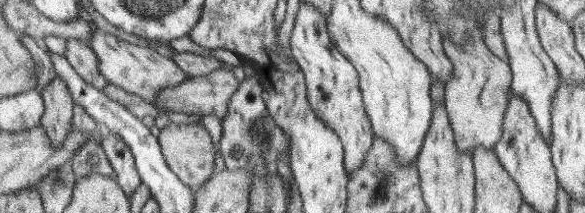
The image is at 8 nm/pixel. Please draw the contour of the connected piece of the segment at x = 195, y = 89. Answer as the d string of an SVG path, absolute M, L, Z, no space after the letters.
M219 69L209 73L207 76L192 76L187 81L183 81L181 85L161 89L157 99L153 101L153 105L158 108L160 113L179 112L190 115L197 113L201 117L214 113L215 117L223 120L223 117L229 111L231 97L234 96L235 91L238 91L242 85L244 84L239 82L232 69Z

